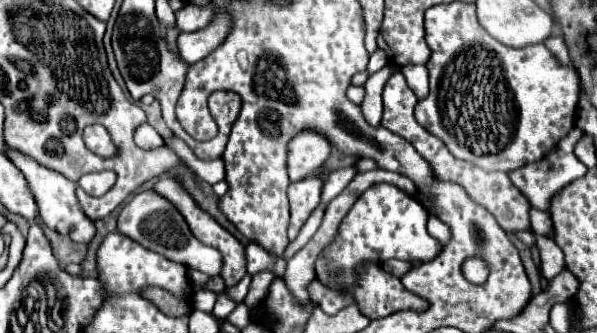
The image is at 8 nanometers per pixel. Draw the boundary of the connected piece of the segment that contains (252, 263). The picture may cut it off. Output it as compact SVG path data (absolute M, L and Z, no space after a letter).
M249 244L245 248L245 258L247 258L247 272L253 276L257 272L271 272L279 278L285 276L285 266L287 266L287 260L283 256L277 256L277 254L271 254L267 252L265 248L261 248L259 244Z

